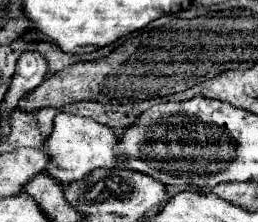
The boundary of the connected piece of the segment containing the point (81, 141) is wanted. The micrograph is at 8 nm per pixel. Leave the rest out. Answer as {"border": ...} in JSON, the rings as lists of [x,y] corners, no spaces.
{"border":[[[58,113],[58,117],[54,119],[54,131],[48,137],[48,143],[44,147],[44,151],[50,155],[50,163],[46,165],[46,173],[50,173],[60,183],[64,181],[68,185],[72,181],[80,181],[82,177],[92,173],[94,169],[122,167],[122,161],[114,153],[118,143],[120,143],[120,137],[116,137],[114,129],[110,129],[102,123],[96,123],[94,119]]]}

